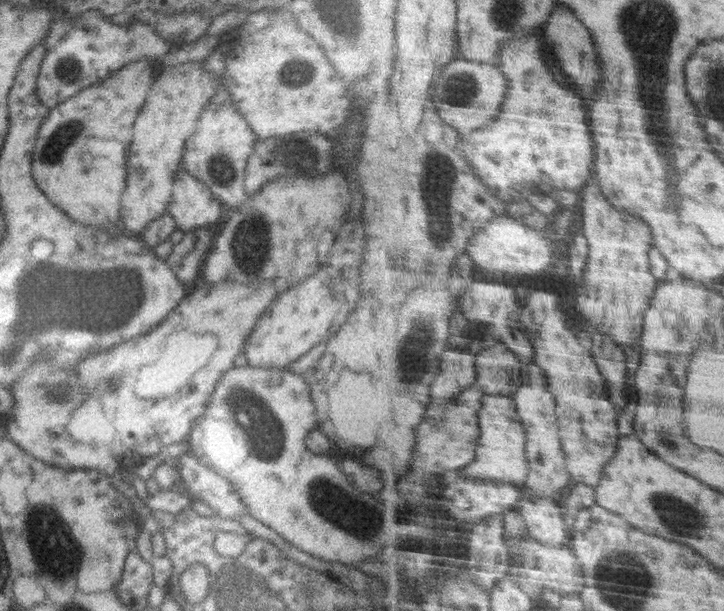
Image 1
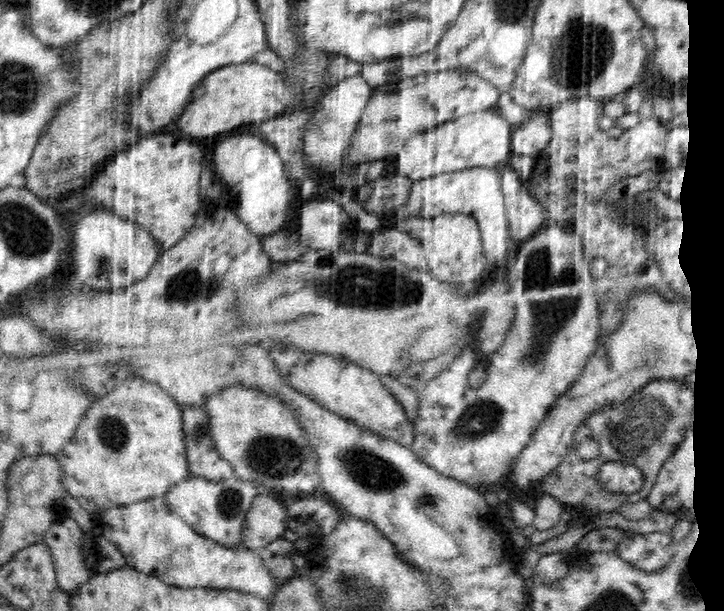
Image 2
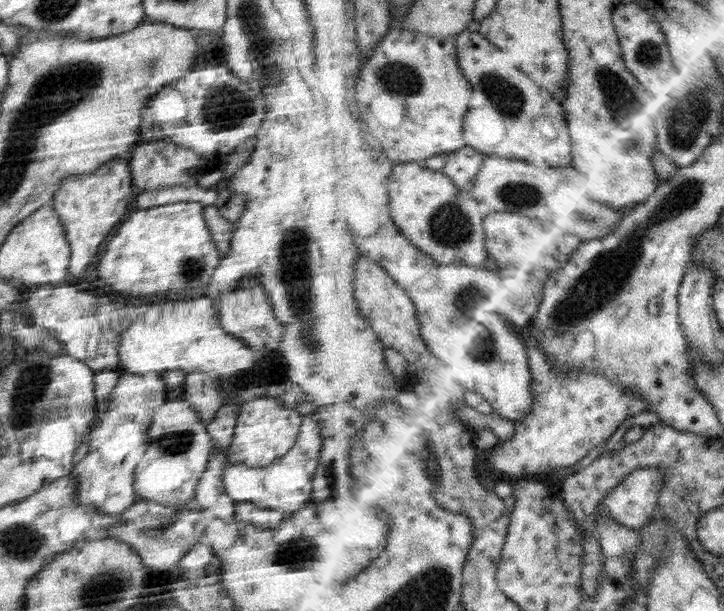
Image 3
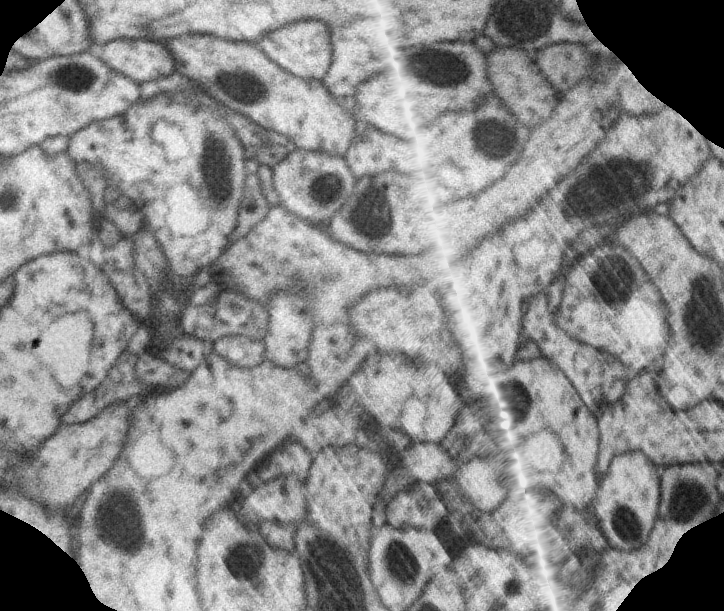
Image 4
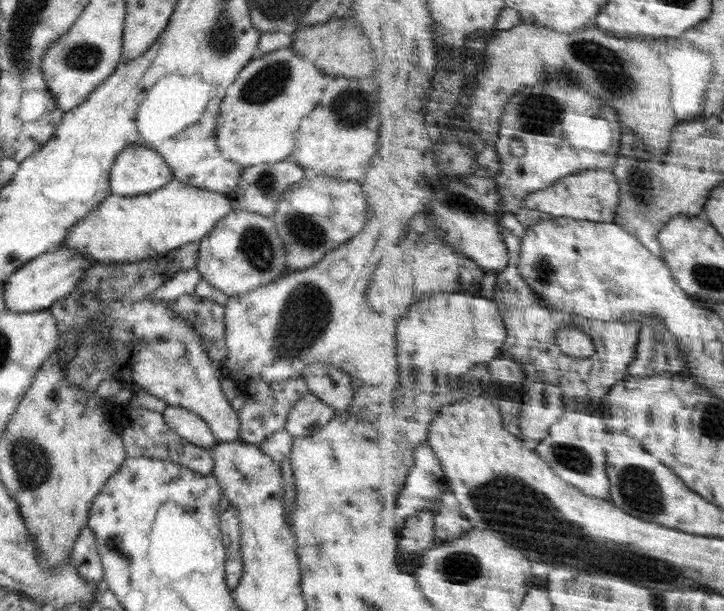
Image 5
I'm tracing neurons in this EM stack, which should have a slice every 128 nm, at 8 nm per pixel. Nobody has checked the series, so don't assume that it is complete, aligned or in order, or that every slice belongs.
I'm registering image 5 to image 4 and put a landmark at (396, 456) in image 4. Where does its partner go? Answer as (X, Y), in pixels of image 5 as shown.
(487, 384)

